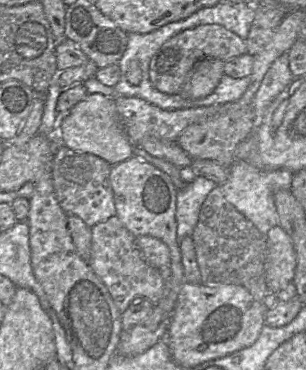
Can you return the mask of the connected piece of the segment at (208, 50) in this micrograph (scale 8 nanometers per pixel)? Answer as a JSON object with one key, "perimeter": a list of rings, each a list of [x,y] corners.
{"perimeter":[[[200,25],[175,35],[161,46],[149,64],[150,81],[159,92],[176,95],[181,92],[188,75],[199,61],[214,58],[225,62],[246,53],[245,40],[235,33],[221,25]]]}

